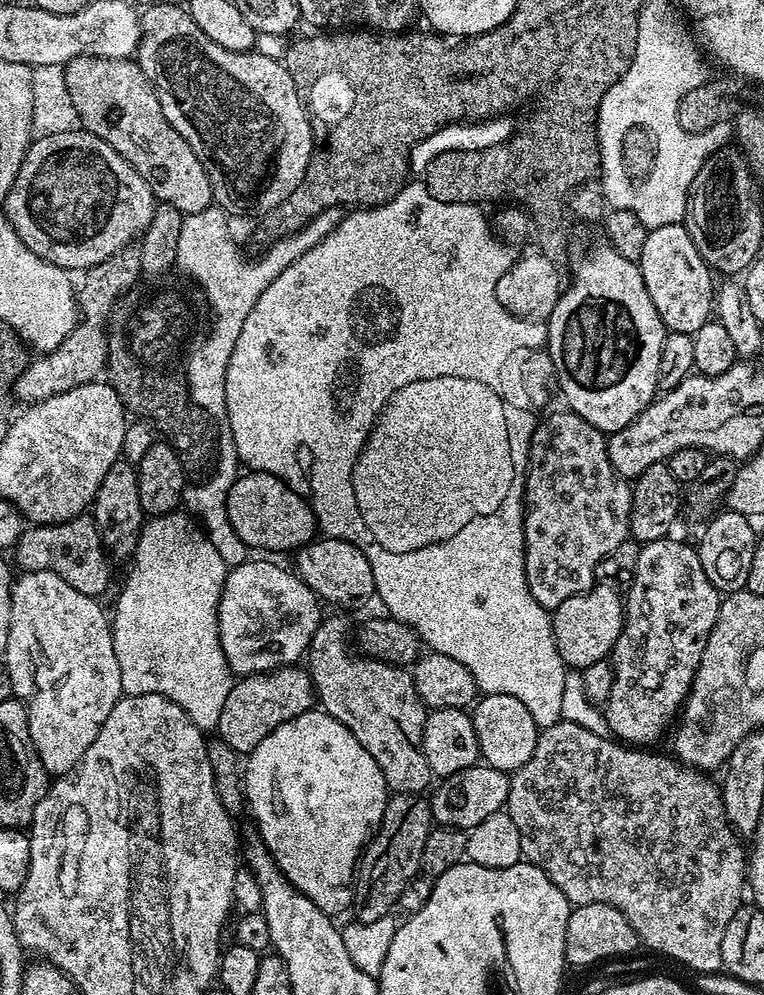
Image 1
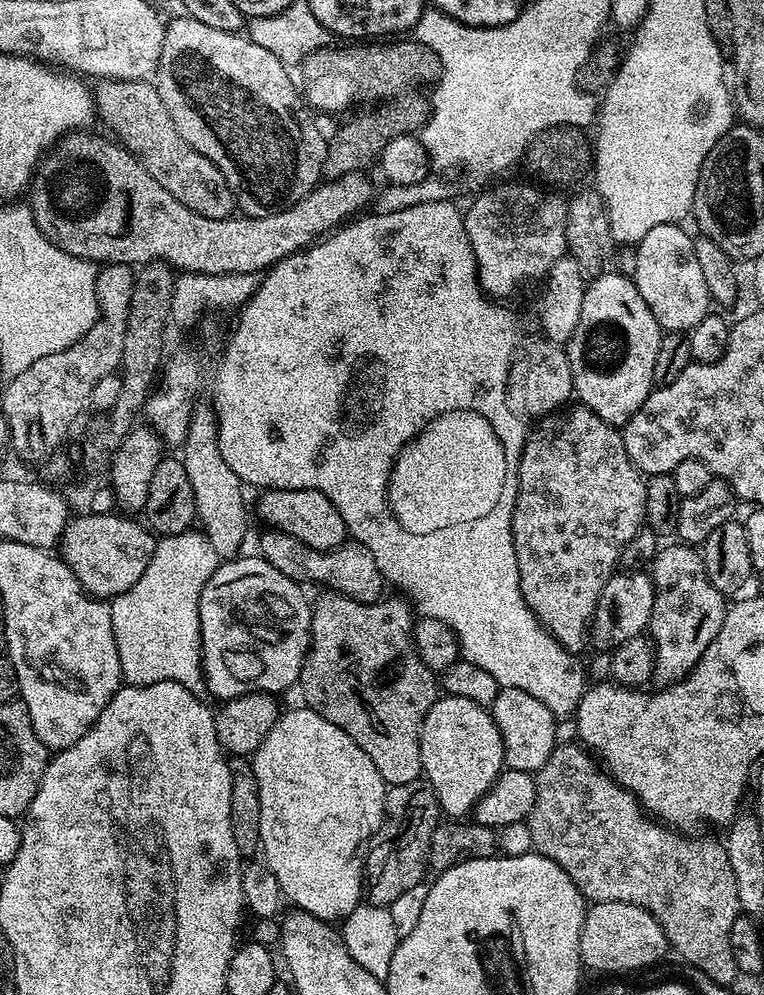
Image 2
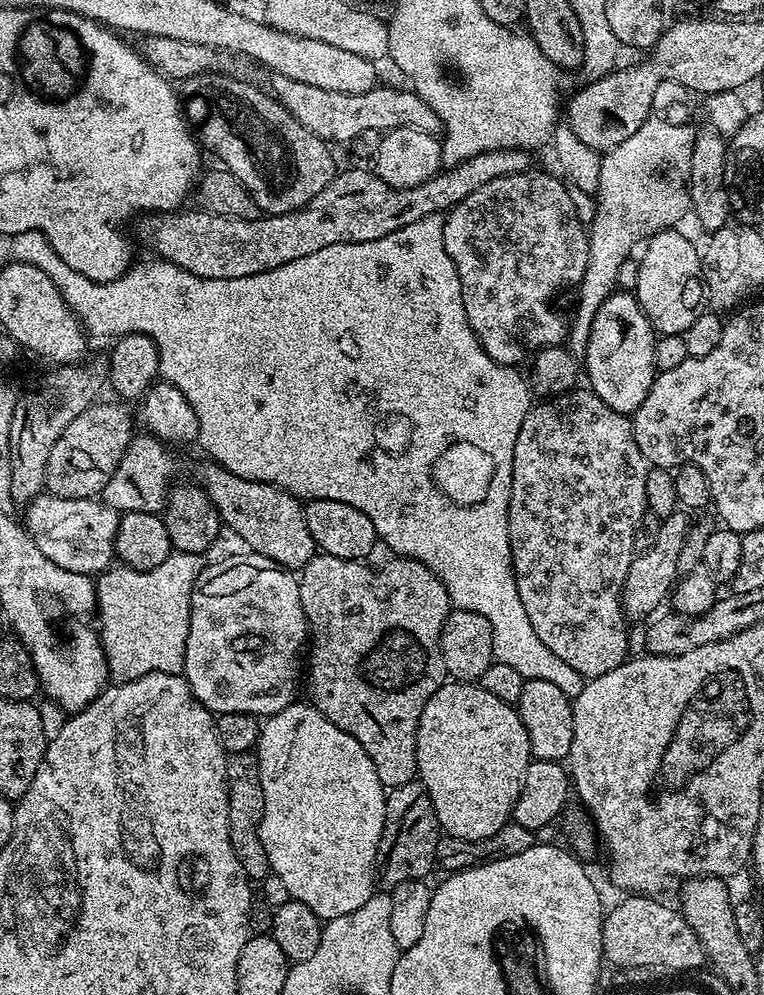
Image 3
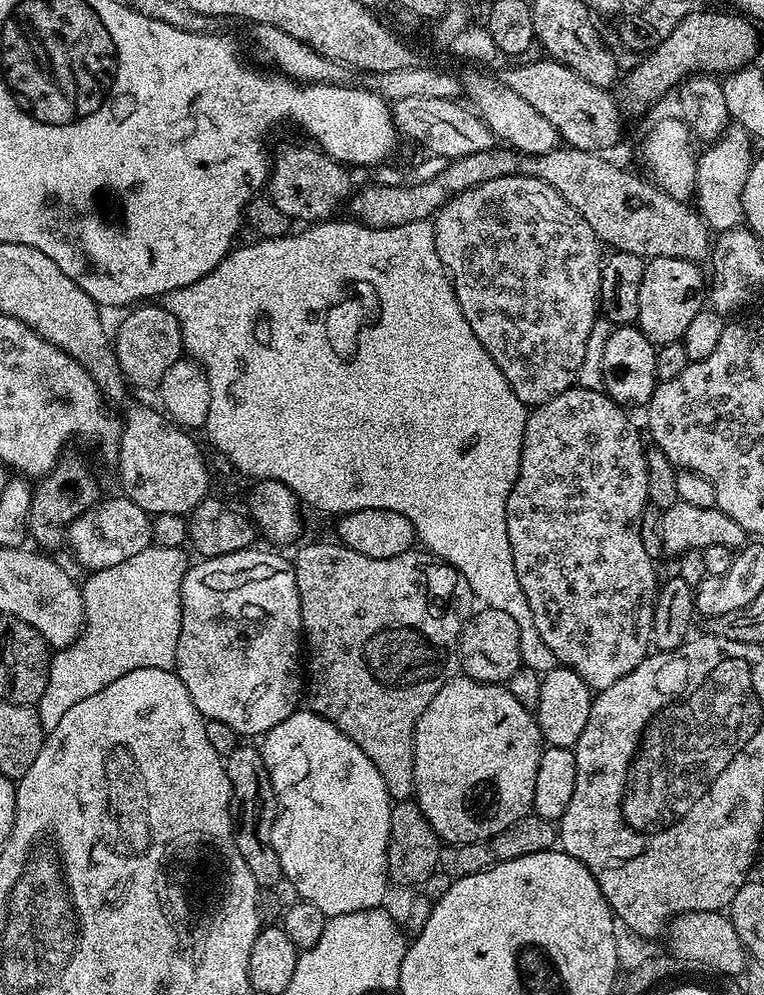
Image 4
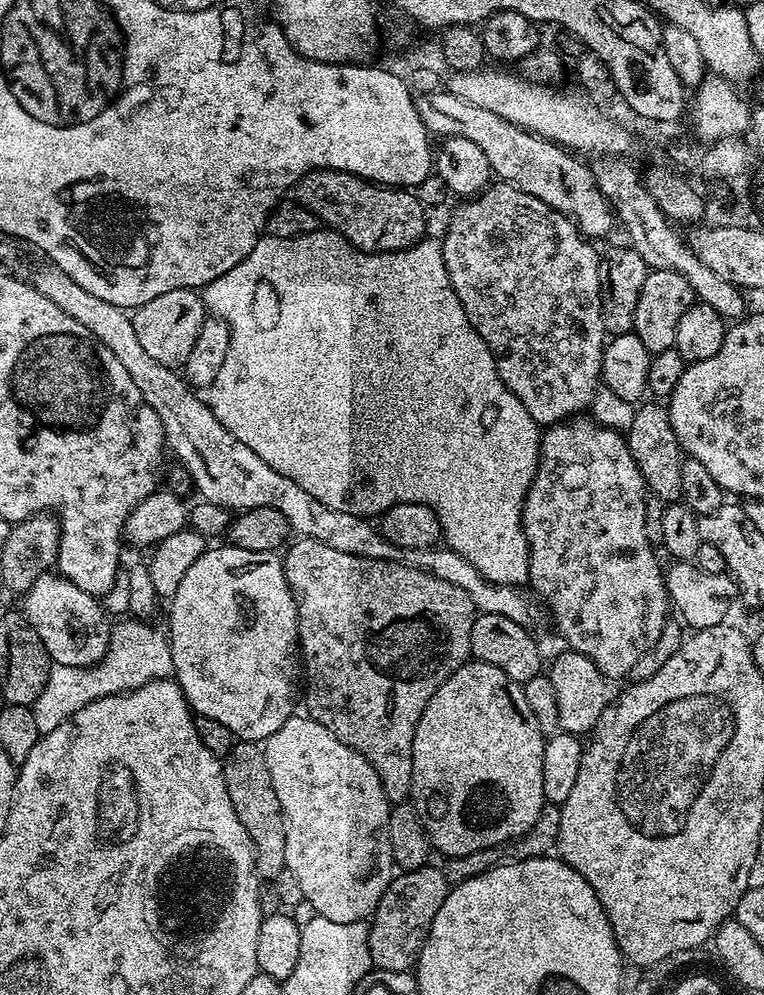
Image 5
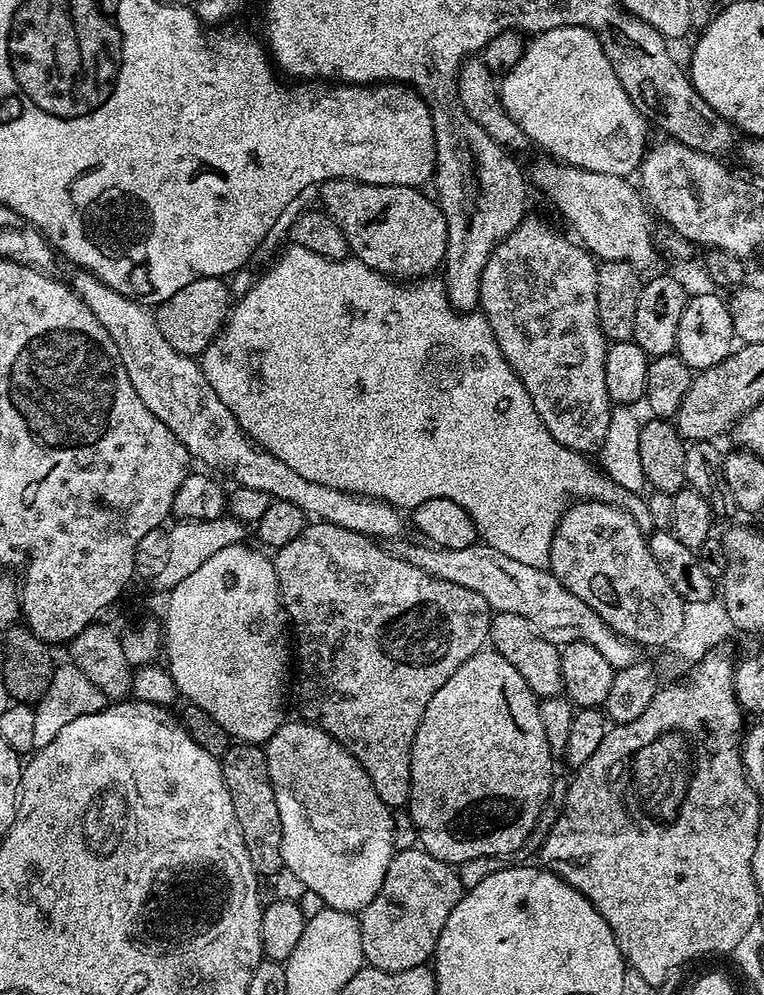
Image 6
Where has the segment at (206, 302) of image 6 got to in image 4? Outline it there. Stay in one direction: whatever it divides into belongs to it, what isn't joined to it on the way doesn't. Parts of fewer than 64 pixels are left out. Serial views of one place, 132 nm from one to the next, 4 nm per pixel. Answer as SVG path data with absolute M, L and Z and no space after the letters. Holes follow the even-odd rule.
M148 302L143 306L136 306L120 324L120 329L114 332L114 347L118 366L122 370L124 379L129 385L140 388L155 389L166 378L166 370L174 366L185 355L184 339L178 318L168 312L167 307L160 308L156 302Z

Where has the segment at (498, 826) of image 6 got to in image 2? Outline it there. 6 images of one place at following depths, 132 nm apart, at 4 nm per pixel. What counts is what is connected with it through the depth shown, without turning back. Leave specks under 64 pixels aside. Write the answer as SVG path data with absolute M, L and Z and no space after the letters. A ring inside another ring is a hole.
M441 695L430 706L420 727L420 757L424 767L422 776L434 790L440 811L448 818L464 818L500 779L505 767L502 734L485 705L461 696Z

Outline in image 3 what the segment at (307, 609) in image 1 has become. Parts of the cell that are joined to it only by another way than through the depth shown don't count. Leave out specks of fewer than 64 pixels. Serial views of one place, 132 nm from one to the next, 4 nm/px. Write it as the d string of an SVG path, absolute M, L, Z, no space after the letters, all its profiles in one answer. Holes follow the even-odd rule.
M248 550L243 553L245 556L232 556L221 564L209 563L198 574L196 585L192 588L190 598L190 630L186 634L186 654L184 655L184 671L182 673L192 692L213 714L222 712L245 712L257 718L267 718L281 712L287 704L297 699L296 683L302 680L302 656L300 651L305 651L306 641L309 639L308 619L302 610L302 598L300 597L300 581L287 568L281 568L270 558L260 556L256 552Z

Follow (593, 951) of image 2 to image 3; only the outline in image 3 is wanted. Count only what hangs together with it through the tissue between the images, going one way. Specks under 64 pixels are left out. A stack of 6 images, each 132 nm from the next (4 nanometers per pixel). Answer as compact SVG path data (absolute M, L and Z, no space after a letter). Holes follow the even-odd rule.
M628 894L621 904L607 909L602 930L604 960L620 968L665 968L668 972L688 972L691 968L705 967L706 957L698 934L690 928L679 907L663 904L663 899L643 894Z

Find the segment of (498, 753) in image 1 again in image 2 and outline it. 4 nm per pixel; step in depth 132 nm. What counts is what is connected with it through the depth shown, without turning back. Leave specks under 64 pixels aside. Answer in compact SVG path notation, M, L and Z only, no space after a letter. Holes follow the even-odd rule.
M501 688L490 705L490 711L502 734L504 762L507 767L535 774L542 766L546 766L550 754L558 743L556 737L558 721L554 714L550 714L545 703L528 694L526 690Z

